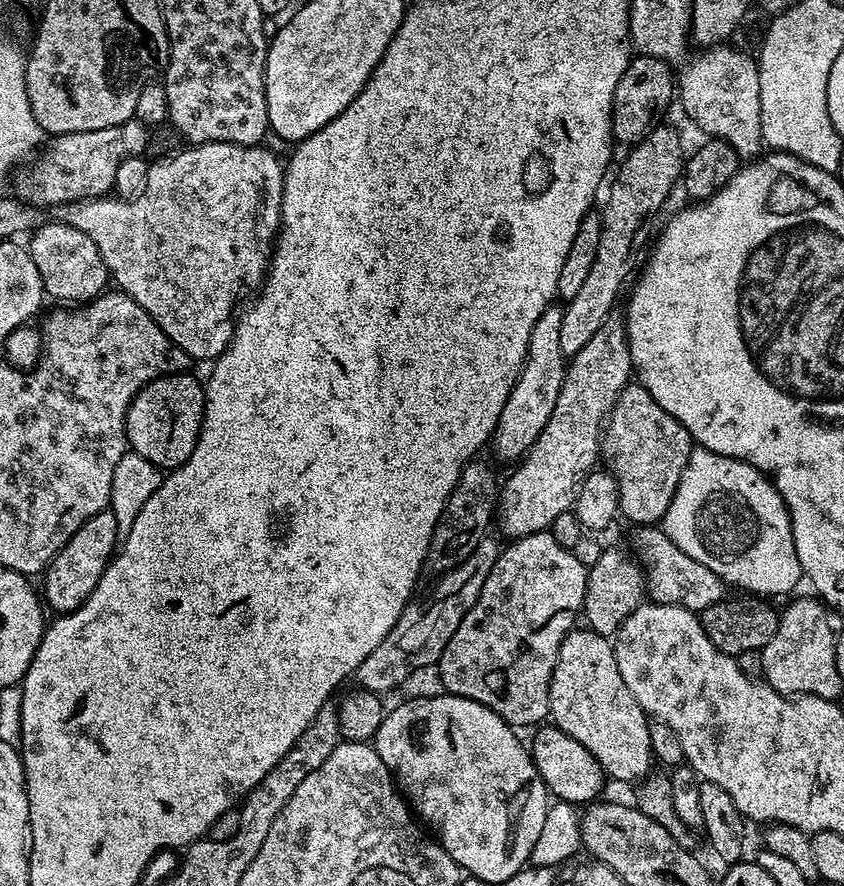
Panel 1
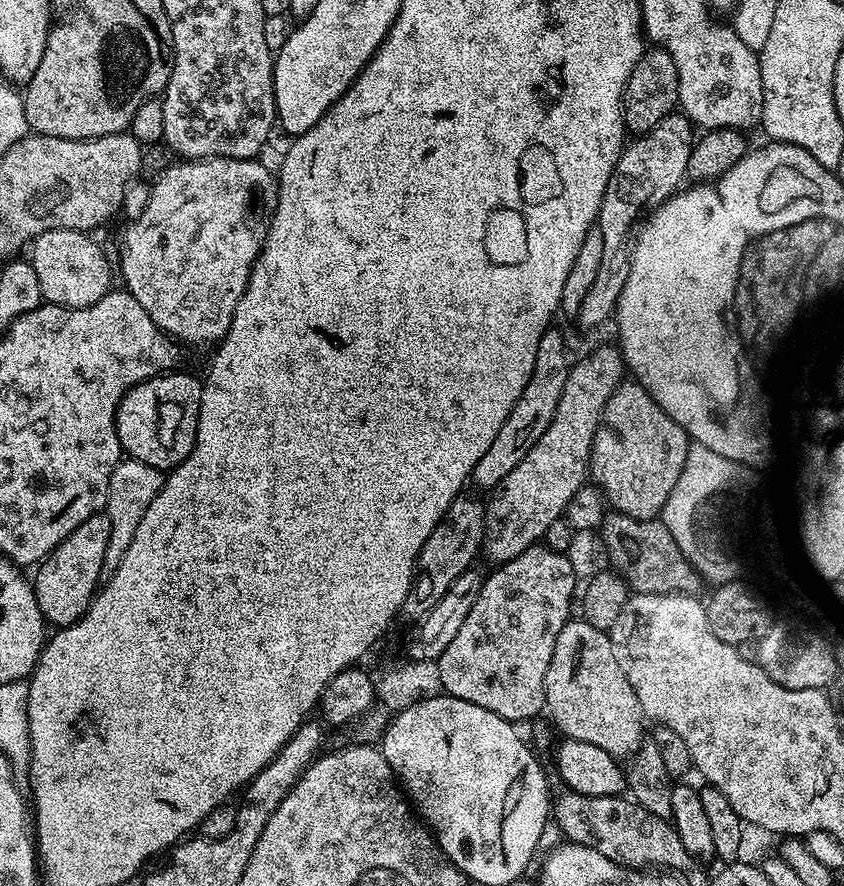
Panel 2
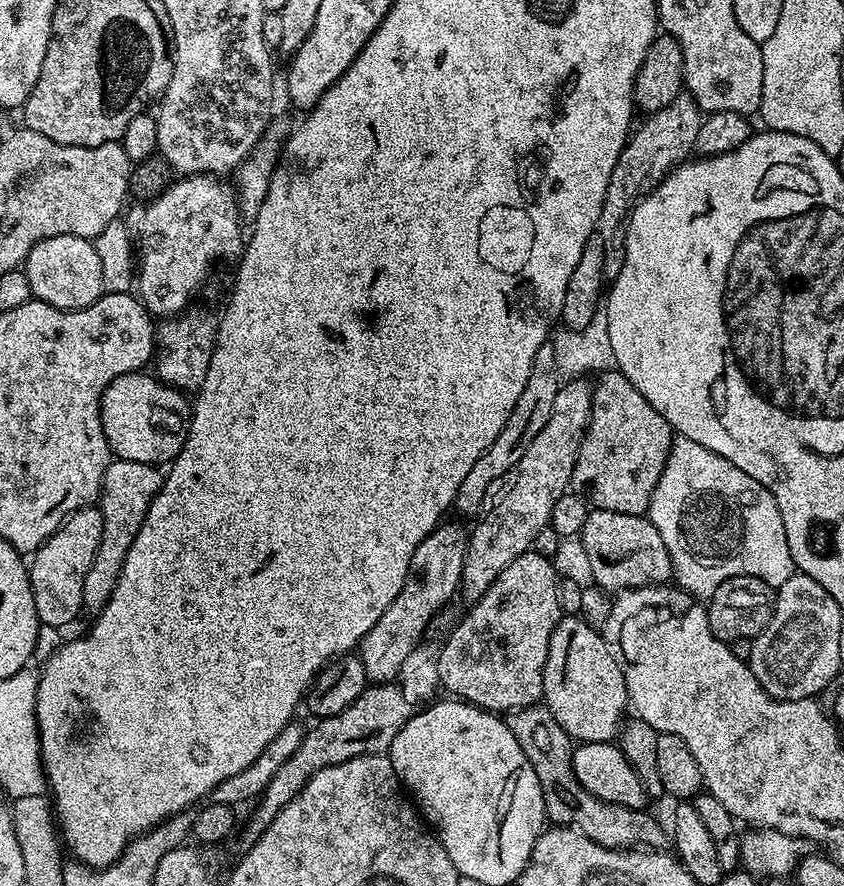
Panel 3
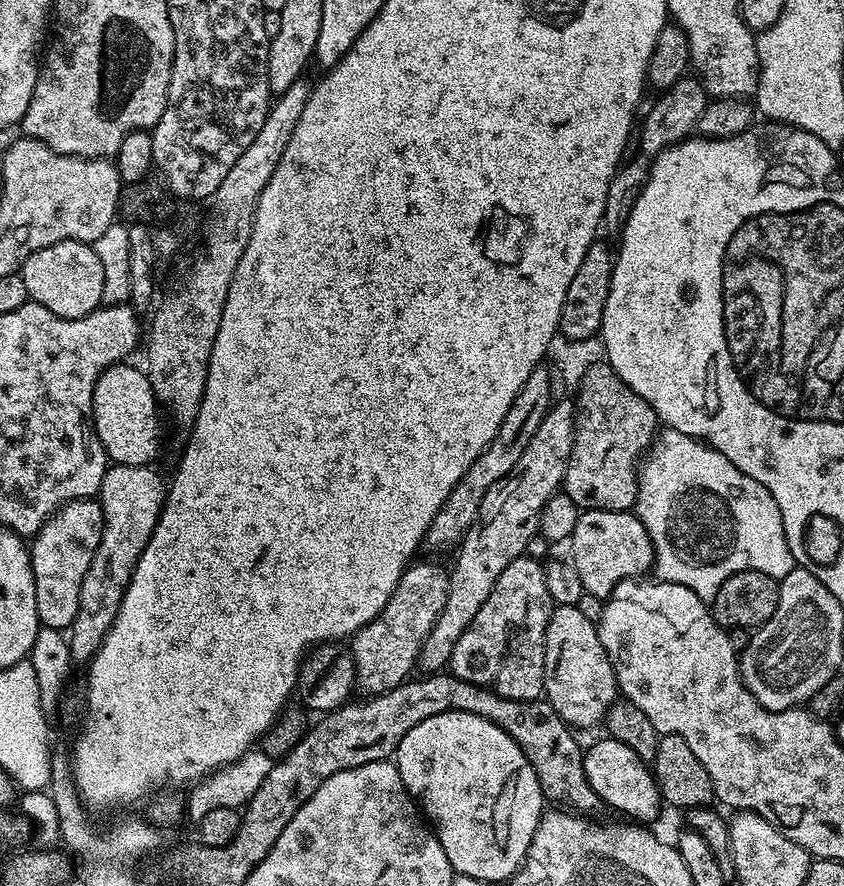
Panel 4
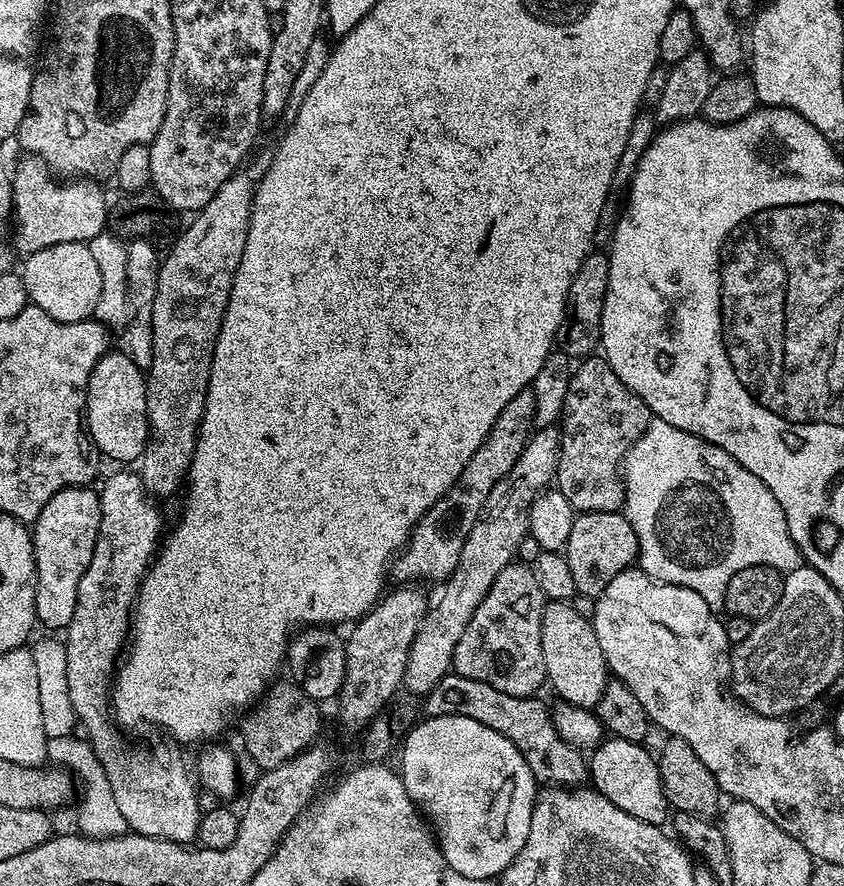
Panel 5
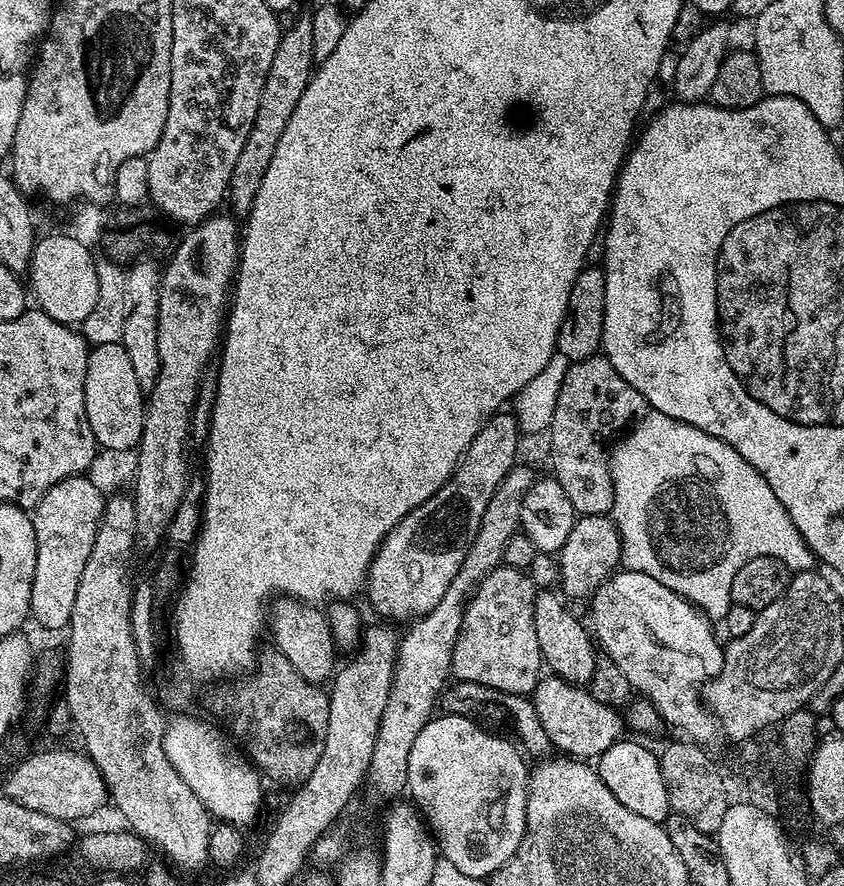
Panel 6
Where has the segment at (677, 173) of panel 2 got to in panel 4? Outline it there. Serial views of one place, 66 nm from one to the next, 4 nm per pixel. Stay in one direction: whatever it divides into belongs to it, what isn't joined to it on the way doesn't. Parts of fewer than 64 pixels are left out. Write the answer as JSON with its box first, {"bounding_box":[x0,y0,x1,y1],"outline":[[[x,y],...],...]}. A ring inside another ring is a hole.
{"bounding_box":[603,74,710,230],"outline":[[[685,74],[674,82],[674,86],[661,91],[656,100],[656,105],[644,116],[644,125],[639,125],[640,148],[648,157],[636,156],[632,161],[621,163],[616,170],[616,177],[610,182],[610,190],[606,194],[606,210],[604,211],[603,223],[608,224],[616,230],[623,229],[624,223],[628,221],[630,210],[638,198],[638,194],[644,188],[648,180],[650,167],[649,158],[656,157],[662,150],[666,150],[671,144],[679,144],[687,140],[696,132],[698,122],[706,110],[710,99],[708,92],[704,89],[704,83],[692,74]]]}

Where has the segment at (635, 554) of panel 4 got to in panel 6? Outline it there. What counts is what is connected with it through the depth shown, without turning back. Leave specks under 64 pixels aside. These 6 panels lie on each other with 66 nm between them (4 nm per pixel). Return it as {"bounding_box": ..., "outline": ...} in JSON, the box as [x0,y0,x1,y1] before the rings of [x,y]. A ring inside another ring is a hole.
{"bounding_box":[558,515,621,601],"outline":[[[611,515],[577,518],[566,542],[560,547],[558,565],[559,591],[568,600],[591,601],[593,594],[599,590],[601,584],[621,567],[620,535]]]}

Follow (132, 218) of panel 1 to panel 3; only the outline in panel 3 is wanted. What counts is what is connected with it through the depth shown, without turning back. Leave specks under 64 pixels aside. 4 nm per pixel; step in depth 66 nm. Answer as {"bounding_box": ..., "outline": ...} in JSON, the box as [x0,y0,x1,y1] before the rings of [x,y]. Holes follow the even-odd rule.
{"bounding_box":[134,174,246,318],"outline":[[[212,174],[185,176],[169,183],[163,194],[147,205],[148,223],[138,237],[138,271],[134,284],[138,290],[140,287],[139,299],[153,317],[171,318],[185,311],[191,305],[188,303],[195,298],[196,291],[203,286],[216,260],[239,261],[246,243],[245,237],[240,237],[242,212],[238,207],[235,187],[224,180],[227,179]]]}

